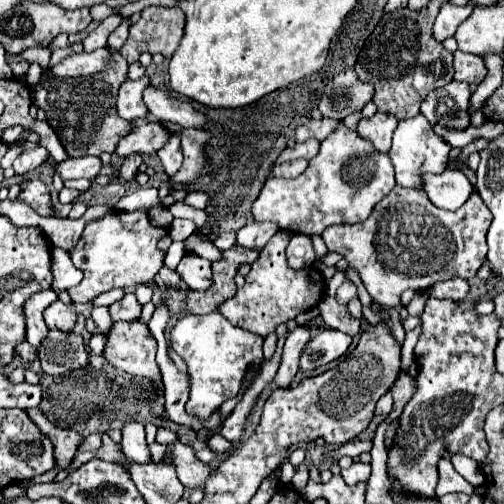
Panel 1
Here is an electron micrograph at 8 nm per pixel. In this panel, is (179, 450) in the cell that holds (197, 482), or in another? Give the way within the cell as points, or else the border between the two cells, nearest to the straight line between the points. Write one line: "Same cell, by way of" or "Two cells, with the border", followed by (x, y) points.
Same cell, by way of (185, 466)

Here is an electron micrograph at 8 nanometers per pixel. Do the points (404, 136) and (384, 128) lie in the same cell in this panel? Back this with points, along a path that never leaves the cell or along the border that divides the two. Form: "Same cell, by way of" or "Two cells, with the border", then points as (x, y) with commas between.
Two cells, with the border (388, 154), (393, 142), (393, 135), (396, 131), (399, 121)

